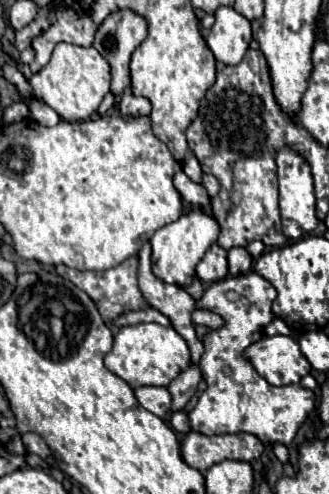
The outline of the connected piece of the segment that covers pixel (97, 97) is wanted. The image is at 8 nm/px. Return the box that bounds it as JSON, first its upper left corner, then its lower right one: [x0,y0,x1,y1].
[29,42,111,122]

